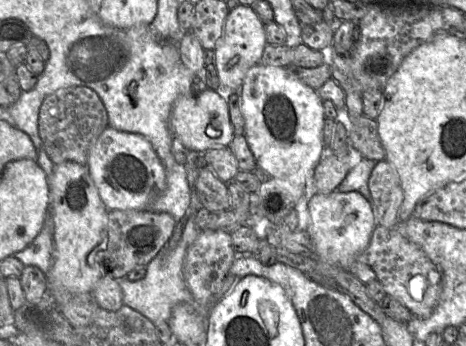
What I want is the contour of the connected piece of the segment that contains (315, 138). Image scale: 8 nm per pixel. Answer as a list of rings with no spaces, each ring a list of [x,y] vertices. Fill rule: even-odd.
[[[258,63],[246,73],[241,86],[244,137],[257,167],[271,178],[289,184],[293,202],[303,197],[306,178],[322,159],[323,100],[286,67]]]

